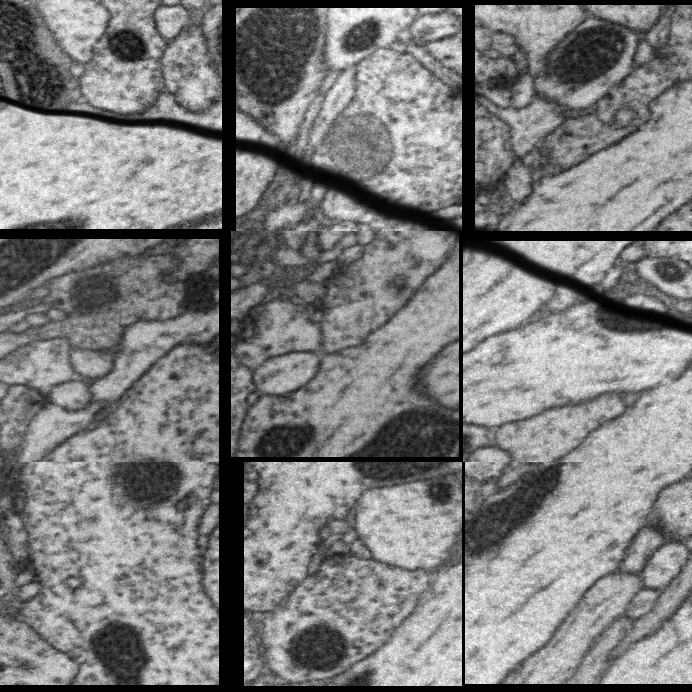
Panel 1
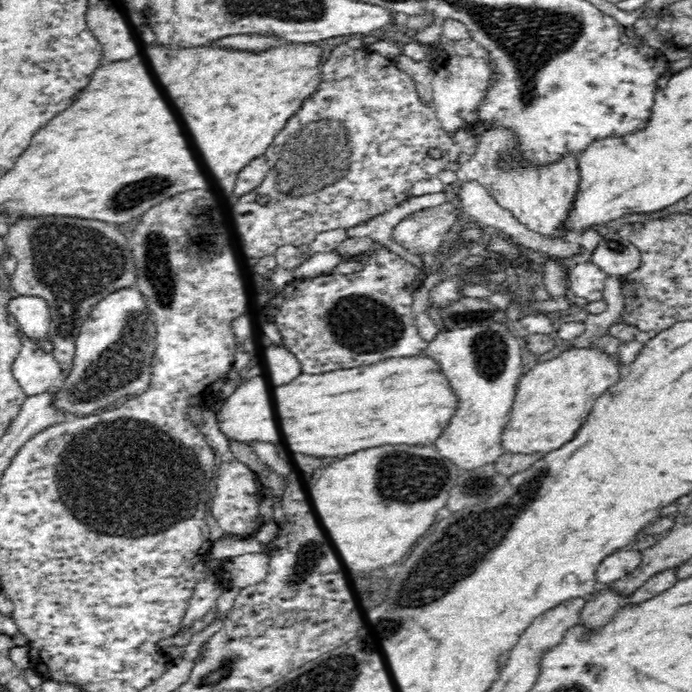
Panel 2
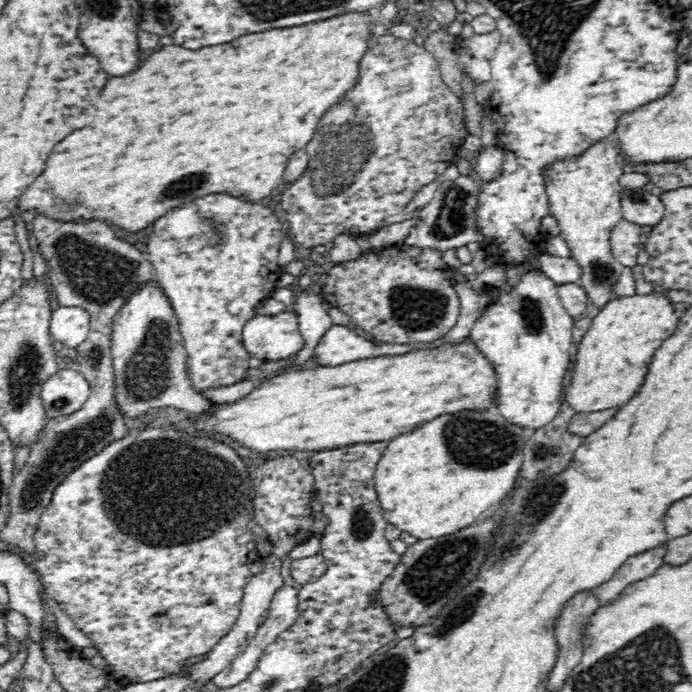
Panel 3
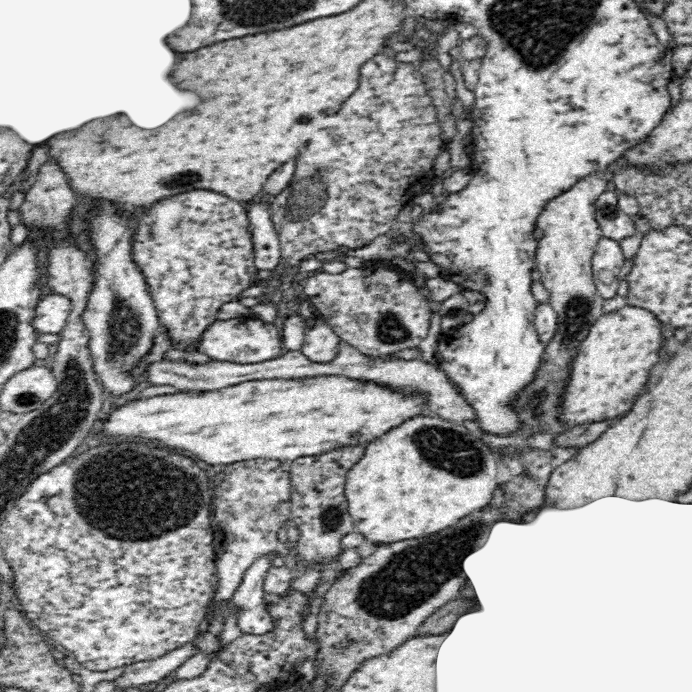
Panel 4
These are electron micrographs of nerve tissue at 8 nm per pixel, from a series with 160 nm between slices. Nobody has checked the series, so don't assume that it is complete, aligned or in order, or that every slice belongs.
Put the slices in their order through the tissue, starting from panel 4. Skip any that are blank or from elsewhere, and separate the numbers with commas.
4, 3, 2, 1

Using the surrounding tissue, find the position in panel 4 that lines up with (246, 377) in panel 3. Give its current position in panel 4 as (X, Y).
(220, 382)

